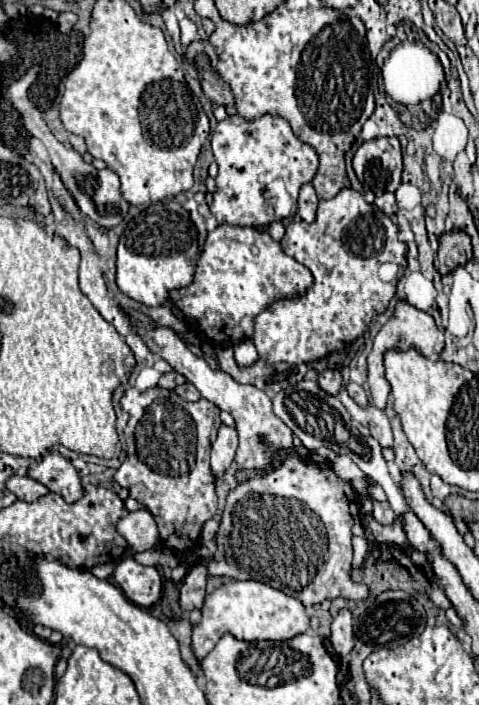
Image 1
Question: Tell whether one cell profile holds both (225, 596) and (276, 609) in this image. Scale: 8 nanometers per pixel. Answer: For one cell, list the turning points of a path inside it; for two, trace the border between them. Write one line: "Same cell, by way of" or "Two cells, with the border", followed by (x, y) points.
Same cell, by way of (250, 601)

